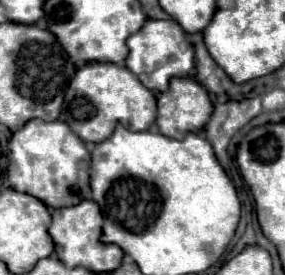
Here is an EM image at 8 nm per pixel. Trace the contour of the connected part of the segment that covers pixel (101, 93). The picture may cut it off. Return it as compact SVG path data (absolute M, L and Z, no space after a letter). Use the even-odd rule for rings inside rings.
M88 63L66 89L62 119L82 141L100 143L112 135L116 123L124 123L130 131L146 131L156 121L156 97L124 65Z

